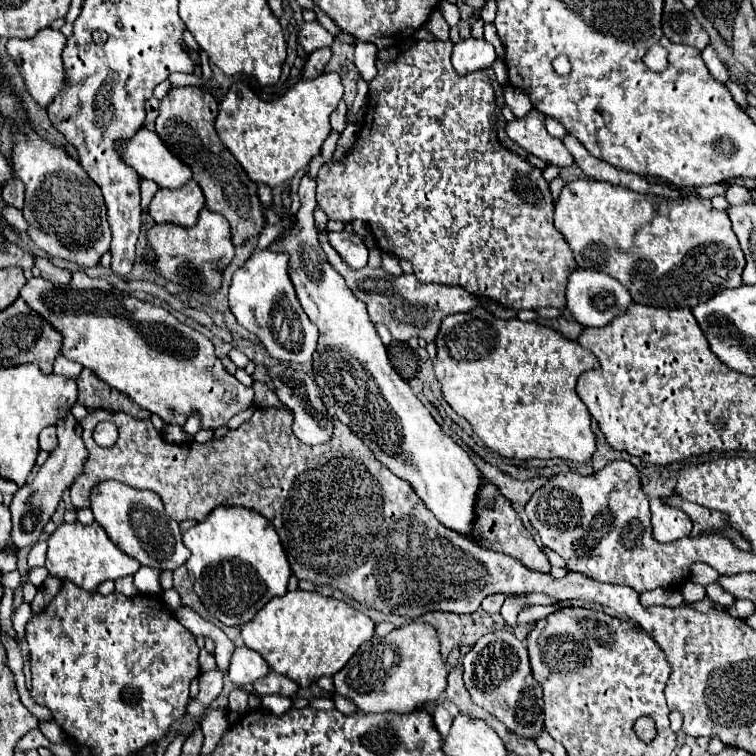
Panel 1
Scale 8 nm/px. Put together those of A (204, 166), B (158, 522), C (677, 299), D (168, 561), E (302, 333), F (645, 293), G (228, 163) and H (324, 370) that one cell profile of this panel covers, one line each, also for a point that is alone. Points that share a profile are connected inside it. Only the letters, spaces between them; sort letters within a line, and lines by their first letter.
A G
B D
C F
E
H

